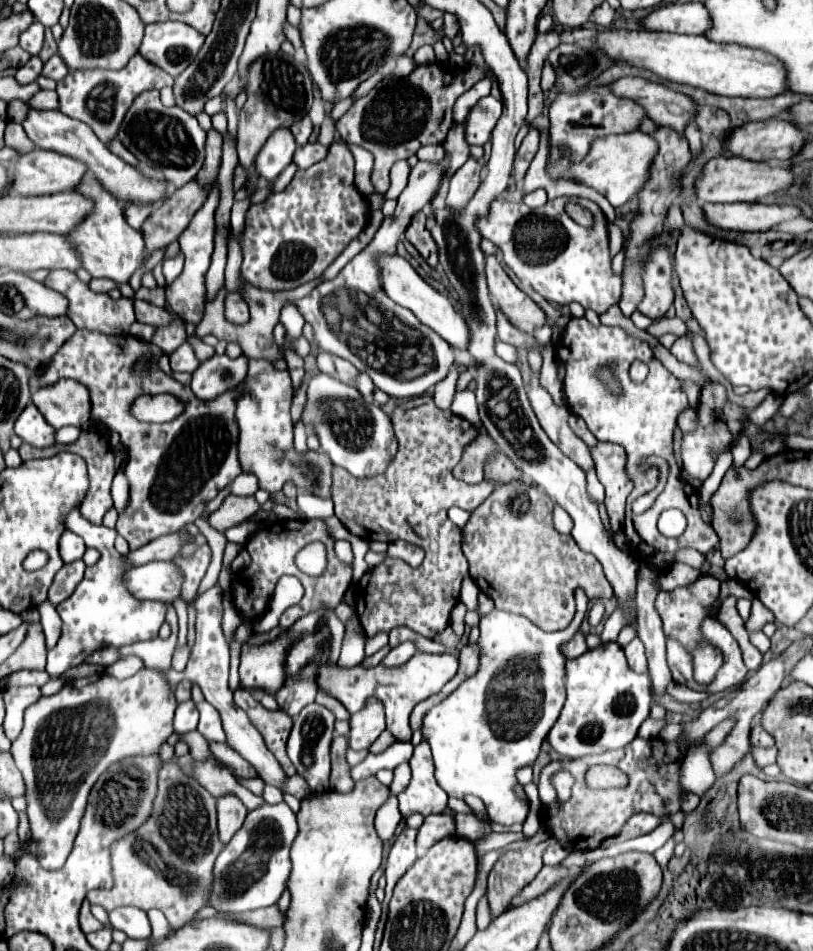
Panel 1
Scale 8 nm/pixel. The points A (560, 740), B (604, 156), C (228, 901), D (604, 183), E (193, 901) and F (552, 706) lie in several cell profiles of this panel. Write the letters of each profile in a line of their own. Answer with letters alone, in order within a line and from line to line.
A
B D
C
E
F

